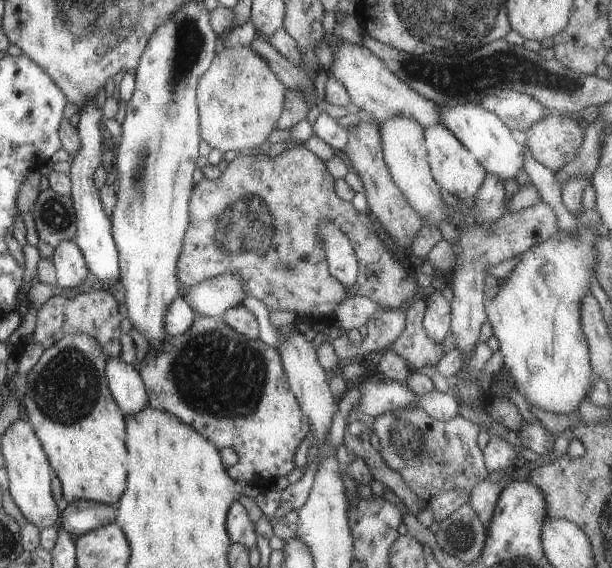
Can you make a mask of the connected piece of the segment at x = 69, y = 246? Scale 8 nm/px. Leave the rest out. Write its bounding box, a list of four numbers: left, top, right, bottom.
[53,240,90,289]

